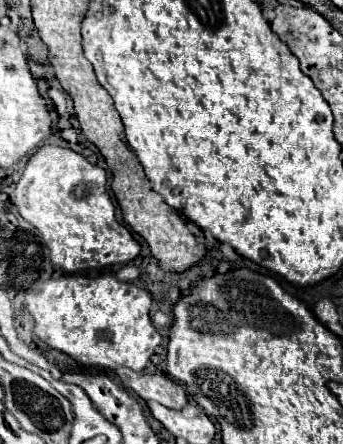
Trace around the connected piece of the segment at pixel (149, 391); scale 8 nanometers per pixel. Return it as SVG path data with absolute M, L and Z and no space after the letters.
M117 368L115 374L125 388L133 390L145 402L155 400L173 410L181 410L187 404L187 394L185 394L183 386L177 384L175 380L171 380L169 376L145 374L145 372L139 374L129 368Z

